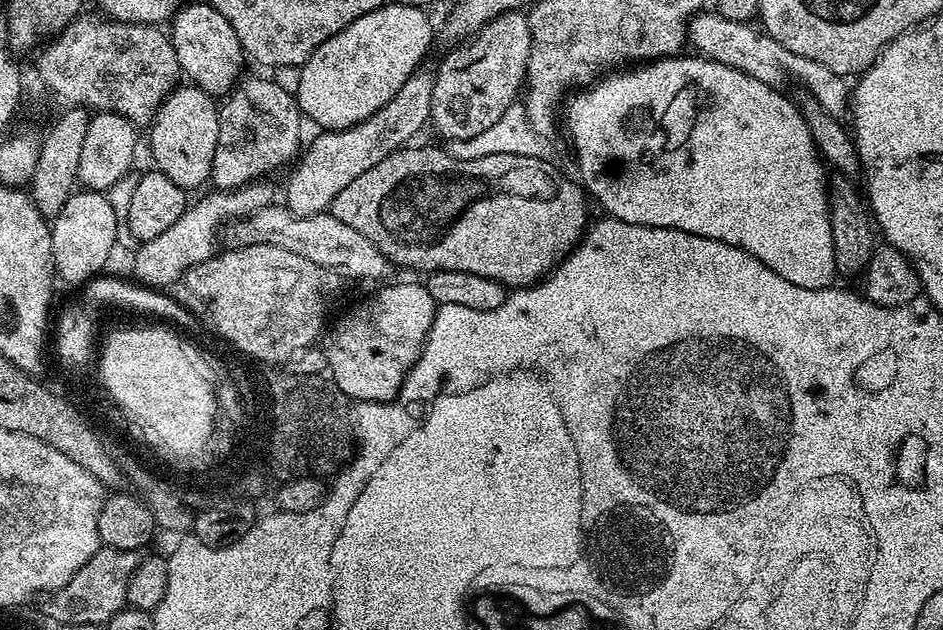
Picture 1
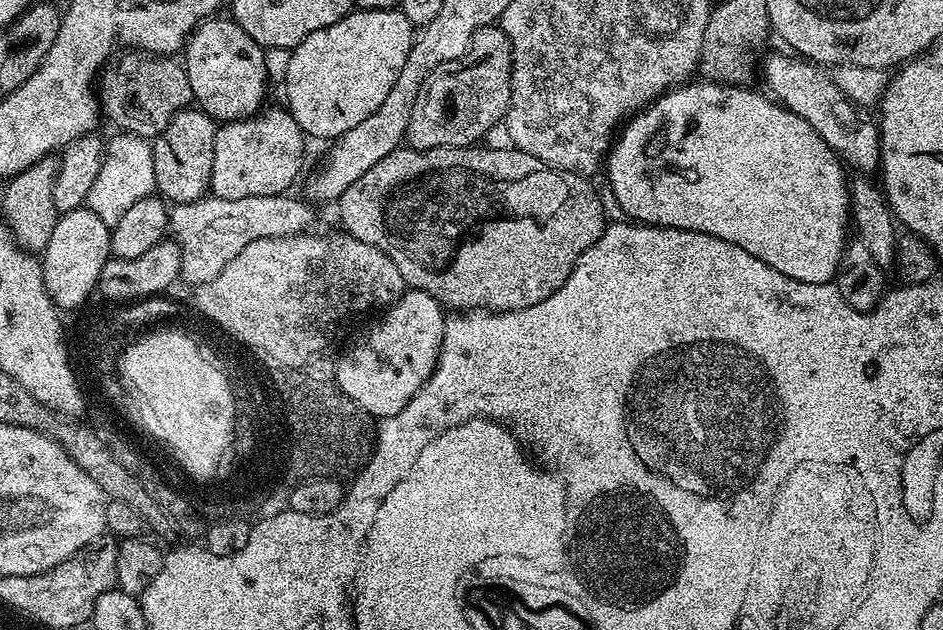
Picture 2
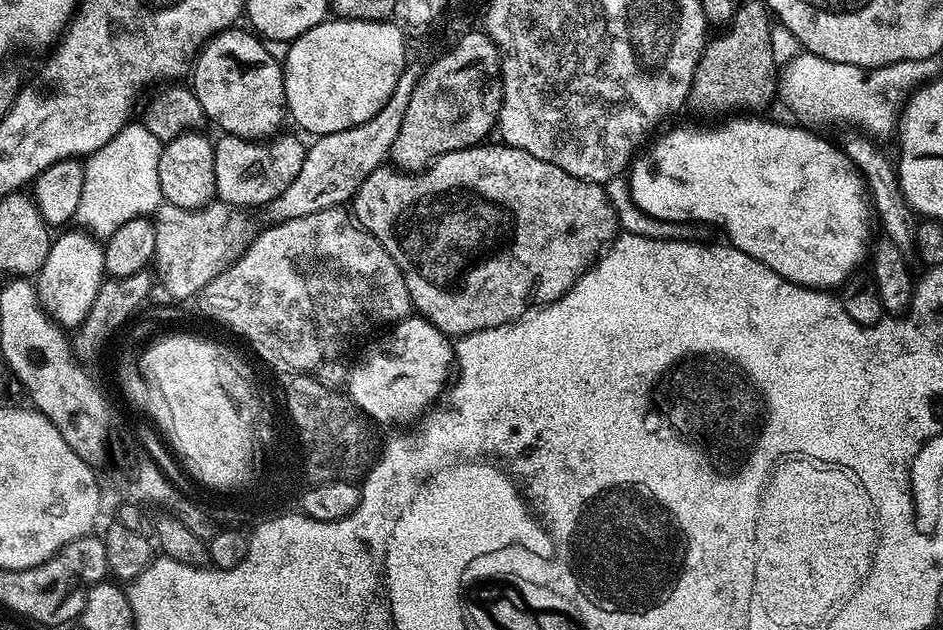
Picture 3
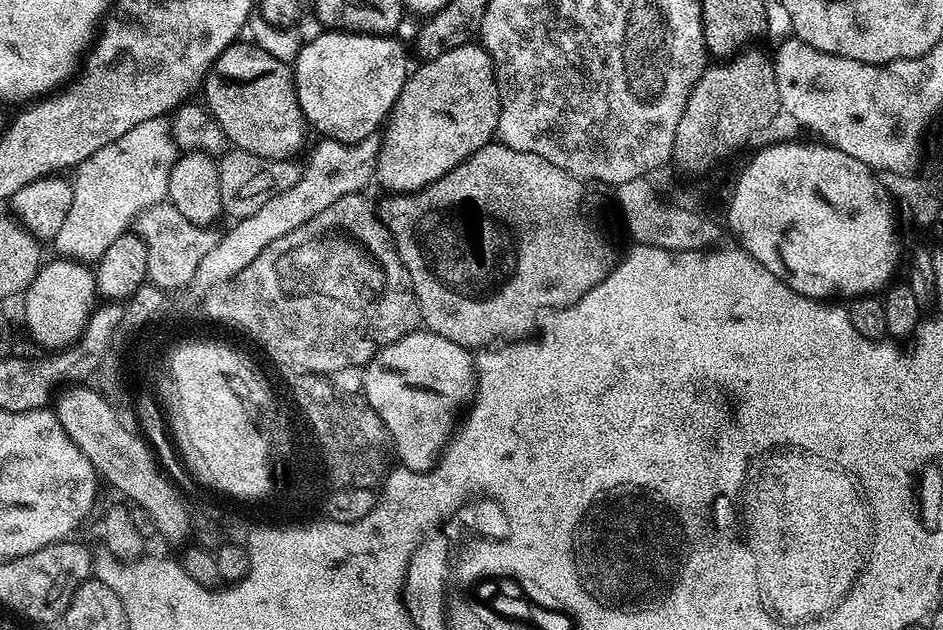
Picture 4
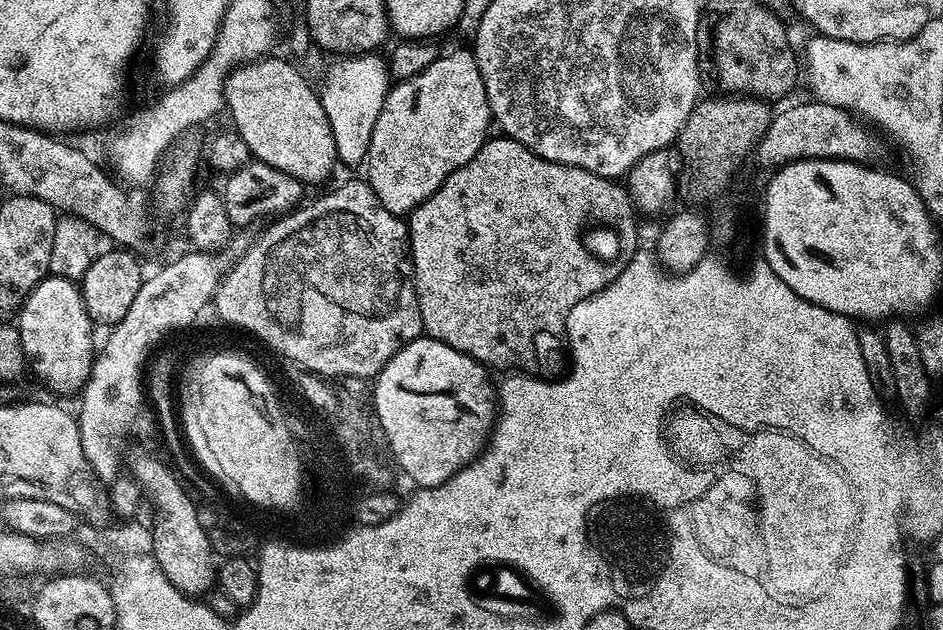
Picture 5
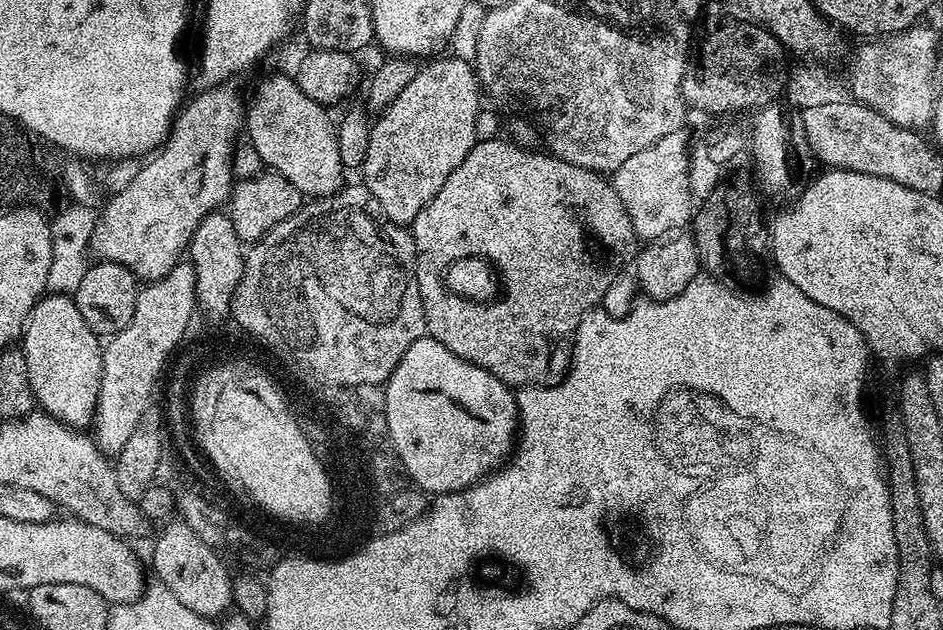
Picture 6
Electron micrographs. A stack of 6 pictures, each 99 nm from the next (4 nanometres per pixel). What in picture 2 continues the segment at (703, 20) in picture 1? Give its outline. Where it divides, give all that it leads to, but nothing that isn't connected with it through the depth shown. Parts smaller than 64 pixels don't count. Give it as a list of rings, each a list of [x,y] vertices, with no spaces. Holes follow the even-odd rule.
[[[787,54],[788,56],[768,56],[764,60],[764,80],[768,83],[767,91],[785,108],[789,108],[794,114],[798,114],[800,120],[805,120],[810,128],[815,130],[824,143],[840,157],[850,168],[851,166],[861,173],[868,174],[871,168],[879,169],[880,162],[880,126],[874,119],[867,107],[856,104],[837,86],[835,79],[828,76],[823,67],[812,63],[811,60],[805,60],[796,54]]]

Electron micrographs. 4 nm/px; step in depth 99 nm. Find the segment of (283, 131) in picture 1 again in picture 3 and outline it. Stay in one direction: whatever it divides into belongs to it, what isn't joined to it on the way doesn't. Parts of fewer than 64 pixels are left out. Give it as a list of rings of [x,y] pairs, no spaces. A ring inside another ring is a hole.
[[[221,135],[214,144],[214,178],[216,179],[216,195],[223,203],[231,204],[237,210],[243,208],[256,208],[266,206],[274,198],[278,198],[278,194],[282,194],[282,190],[286,190],[286,186],[290,186],[290,182],[294,182],[294,178],[298,178],[298,170],[302,170],[302,162],[308,153],[305,141],[300,141],[299,135],[284,136],[277,135],[275,138],[269,138],[263,142],[258,140],[243,140],[240,136]]]

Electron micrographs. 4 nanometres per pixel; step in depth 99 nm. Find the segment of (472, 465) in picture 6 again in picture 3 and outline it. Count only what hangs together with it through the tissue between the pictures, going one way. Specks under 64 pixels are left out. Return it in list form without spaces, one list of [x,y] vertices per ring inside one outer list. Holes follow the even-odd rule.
[[[407,316],[372,342],[346,387],[359,408],[376,412],[383,419],[408,420],[415,412],[427,413],[435,400],[445,395],[454,372],[454,344],[423,316]]]

